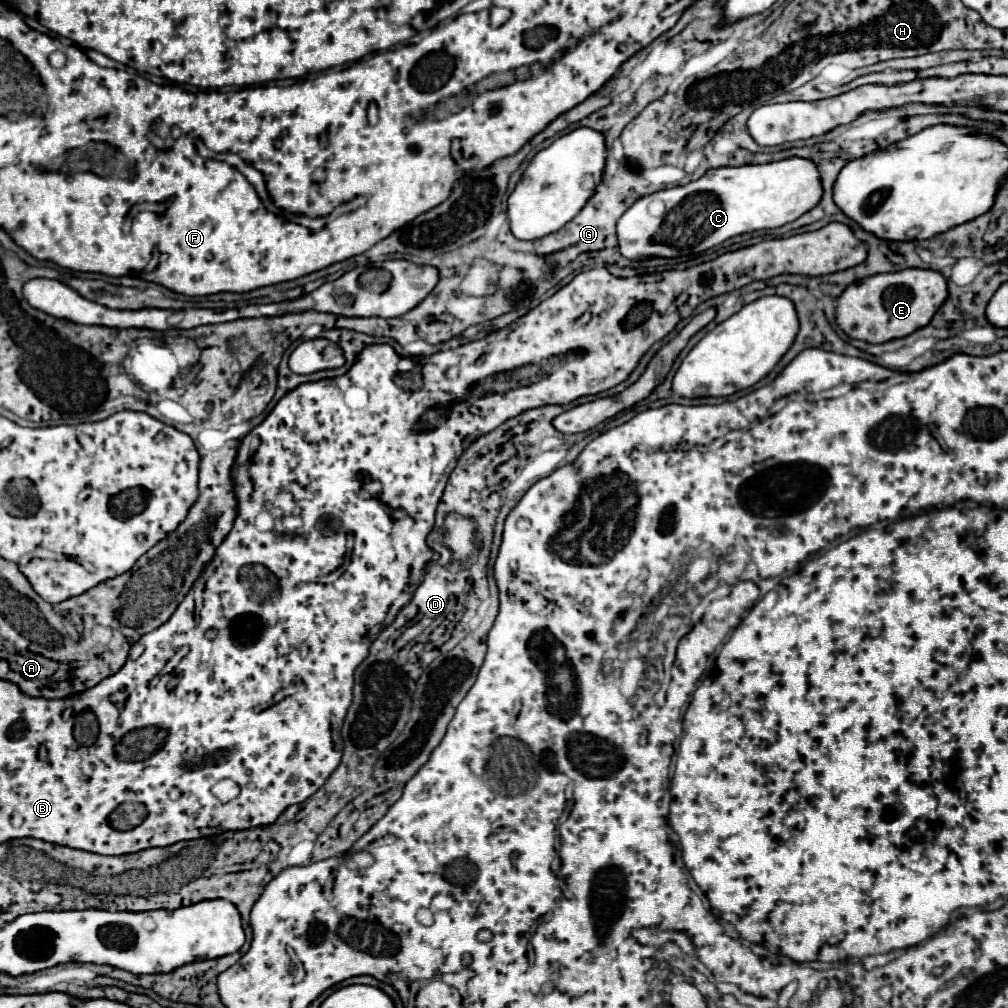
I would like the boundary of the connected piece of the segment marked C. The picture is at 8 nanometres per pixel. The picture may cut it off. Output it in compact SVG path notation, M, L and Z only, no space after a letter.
M803 158L761 166L713 168L695 182L639 198L617 222L617 246L621 256L629 260L699 254L733 236L779 228L797 220L821 200L821 192L817 168L811 160Z

